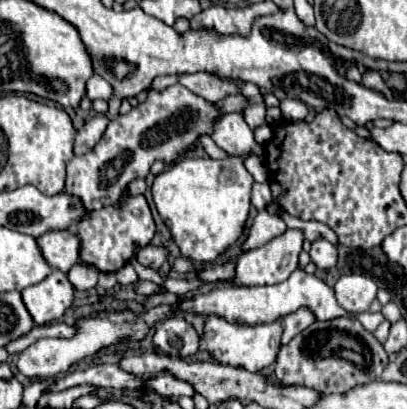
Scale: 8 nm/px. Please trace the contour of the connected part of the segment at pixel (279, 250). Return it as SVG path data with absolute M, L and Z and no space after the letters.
M287 229L267 245L243 253L237 259L237 285L275 285L299 269L299 253L305 235L299 229Z

